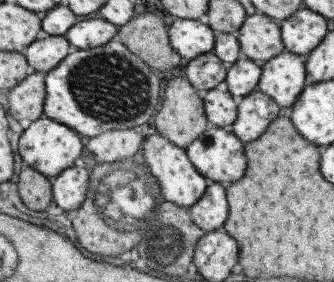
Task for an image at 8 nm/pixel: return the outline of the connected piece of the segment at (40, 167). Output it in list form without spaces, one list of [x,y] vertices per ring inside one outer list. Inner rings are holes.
[[[43,114],[38,120],[25,125],[19,138],[18,152],[23,161],[45,177],[56,178],[61,172],[70,168],[82,154],[81,136],[65,124],[60,124]]]

